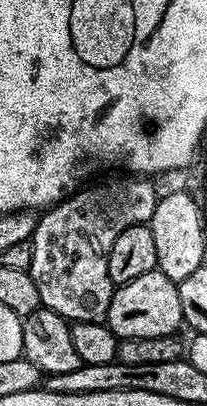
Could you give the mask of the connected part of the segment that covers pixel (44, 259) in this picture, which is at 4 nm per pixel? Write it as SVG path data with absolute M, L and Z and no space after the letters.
M141 174L125 178L127 180L83 186L67 200L45 209L38 216L29 272L32 282L36 282L42 307L68 321L93 324L105 321L116 287L108 274L112 245L128 226L149 222L158 205L160 192L154 189L153 179Z

